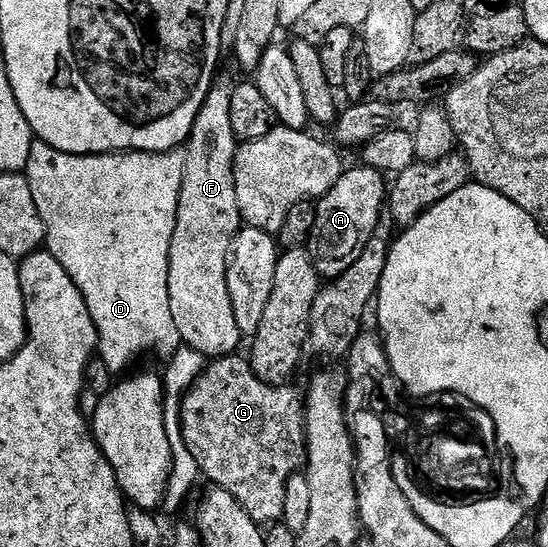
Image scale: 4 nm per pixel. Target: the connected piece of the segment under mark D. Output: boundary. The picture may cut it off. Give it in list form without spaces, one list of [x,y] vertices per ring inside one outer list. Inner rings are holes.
[[[39,140],[33,141],[30,148],[26,173],[30,192],[34,192],[34,204],[38,204],[38,216],[42,216],[46,228],[44,246],[66,268],[70,280],[78,284],[78,292],[82,292],[82,300],[86,300],[86,308],[90,308],[94,320],[98,357],[114,376],[131,371],[131,366],[148,349],[167,360],[182,345],[178,328],[174,328],[174,316],[170,316],[168,269],[183,171],[183,149],[167,150],[164,154],[141,150],[122,154],[67,154]]]

